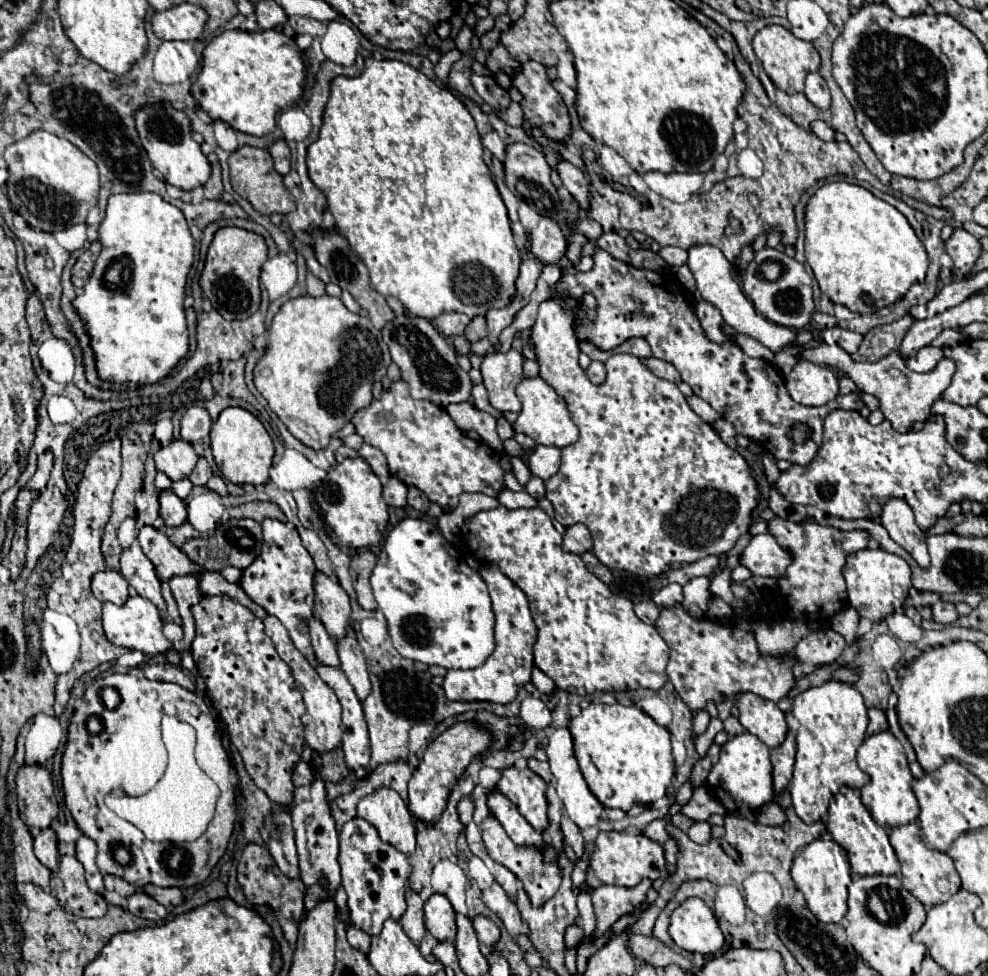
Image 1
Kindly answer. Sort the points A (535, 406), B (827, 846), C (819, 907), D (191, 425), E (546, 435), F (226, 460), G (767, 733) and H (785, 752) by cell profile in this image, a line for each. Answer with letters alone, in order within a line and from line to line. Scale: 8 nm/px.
A E
B C
D
F
G
H

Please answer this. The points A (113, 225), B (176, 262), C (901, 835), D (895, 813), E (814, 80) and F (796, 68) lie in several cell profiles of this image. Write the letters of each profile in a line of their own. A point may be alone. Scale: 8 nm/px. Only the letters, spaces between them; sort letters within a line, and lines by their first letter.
A B
C
D
E
F

